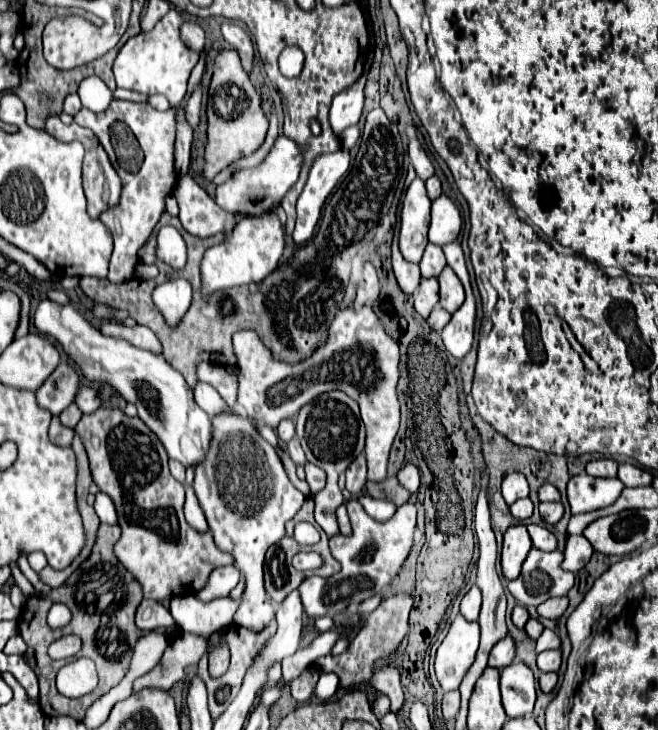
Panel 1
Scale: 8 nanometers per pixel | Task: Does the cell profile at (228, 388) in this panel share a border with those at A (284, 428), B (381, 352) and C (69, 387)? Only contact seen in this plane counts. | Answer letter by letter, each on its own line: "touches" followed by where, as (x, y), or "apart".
A: apart
B: touches (237, 392)
C: apart

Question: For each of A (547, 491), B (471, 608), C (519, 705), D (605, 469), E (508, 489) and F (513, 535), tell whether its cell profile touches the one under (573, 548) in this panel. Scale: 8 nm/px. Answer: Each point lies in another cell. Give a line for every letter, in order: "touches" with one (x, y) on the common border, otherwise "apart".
A: apart
B: apart
C: apart
D: apart
E: apart
F: apart

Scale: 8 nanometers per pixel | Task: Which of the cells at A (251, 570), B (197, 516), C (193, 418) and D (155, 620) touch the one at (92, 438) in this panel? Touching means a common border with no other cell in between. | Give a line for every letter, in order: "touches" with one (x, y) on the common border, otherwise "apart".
A: touches (219, 548)
B: touches (184, 514)
C: touches (155, 435)
D: touches (155, 600)

